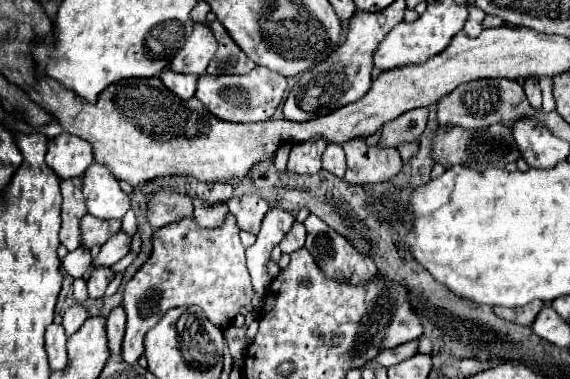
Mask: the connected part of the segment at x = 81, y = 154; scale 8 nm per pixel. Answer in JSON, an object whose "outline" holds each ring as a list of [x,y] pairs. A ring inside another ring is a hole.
{"outline":[[[63,132],[47,142],[45,162],[51,170],[55,170],[57,176],[67,180],[81,176],[87,166],[93,164],[93,150],[83,138]]]}

